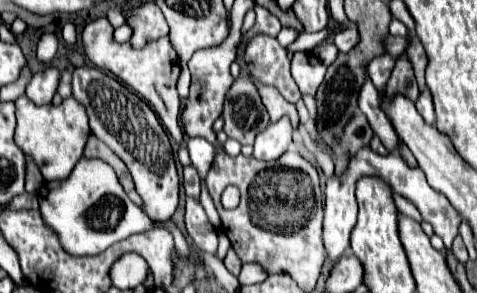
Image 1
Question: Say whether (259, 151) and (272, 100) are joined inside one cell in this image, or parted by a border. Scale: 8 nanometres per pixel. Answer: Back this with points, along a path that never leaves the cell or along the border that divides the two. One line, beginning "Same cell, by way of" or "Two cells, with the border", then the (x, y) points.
Two cells, with the border (271, 122), (275, 123), (276, 121), (278, 121), (278, 119), (281, 119), (283, 116), (288, 116), (291, 120), (292, 125), (296, 127)

